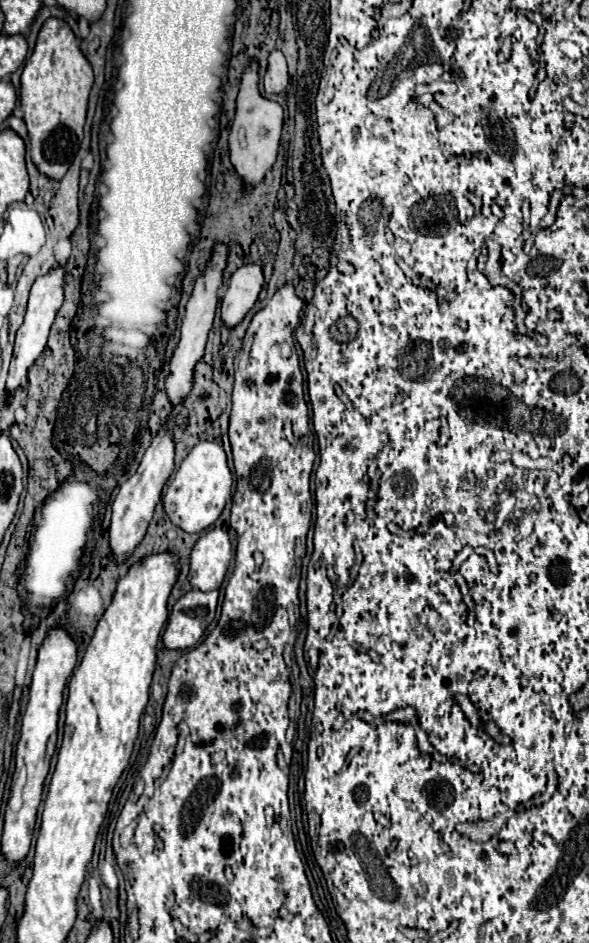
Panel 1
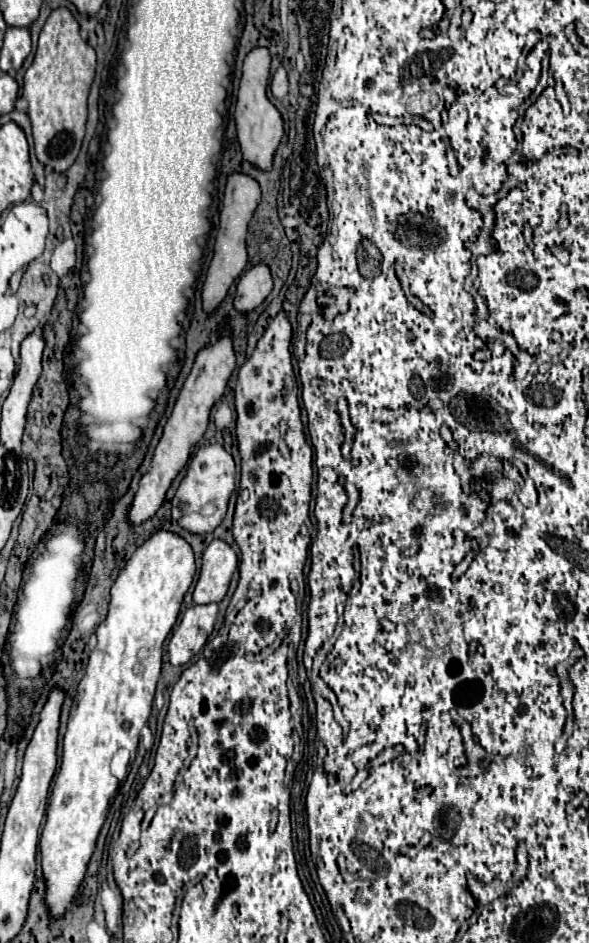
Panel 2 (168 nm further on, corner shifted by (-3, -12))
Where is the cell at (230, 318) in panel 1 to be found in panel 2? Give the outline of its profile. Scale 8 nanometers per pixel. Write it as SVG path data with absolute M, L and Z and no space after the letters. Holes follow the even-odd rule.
M259 263L245 271L237 283L237 295L235 295L235 309L239 311L253 311L259 307L265 297L273 289L273 277L269 273L269 267L265 263Z

